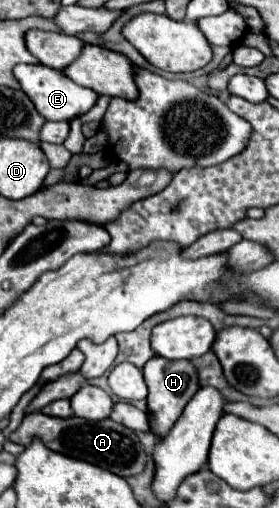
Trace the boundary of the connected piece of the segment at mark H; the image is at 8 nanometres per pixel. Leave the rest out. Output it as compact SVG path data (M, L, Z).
M152 356L146 366L142 368L144 372L144 380L148 384L148 416L152 420L152 432L156 436L164 436L174 422L180 418L184 406L188 404L188 400L196 394L196 390L200 388L198 382L198 370L194 368L194 364L190 360L168 360L168 358L160 358L160 356Z

